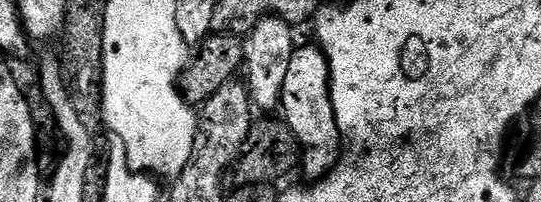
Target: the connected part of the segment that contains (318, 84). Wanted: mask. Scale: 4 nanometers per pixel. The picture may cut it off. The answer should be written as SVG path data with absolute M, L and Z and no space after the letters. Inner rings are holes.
M296 47L293 58L289 58L289 71L285 74L281 112L295 135L297 172L307 182L322 180L334 169L341 153L341 135L331 97L331 67L322 48Z

